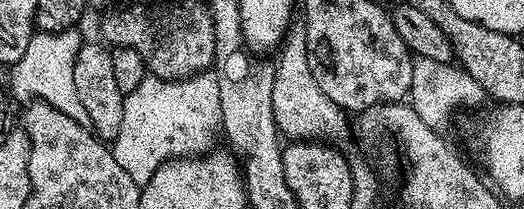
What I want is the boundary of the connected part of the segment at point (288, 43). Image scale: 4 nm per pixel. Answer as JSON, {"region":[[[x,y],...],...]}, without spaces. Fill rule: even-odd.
{"region":[[[303,22],[290,24],[277,55],[279,60],[274,65],[271,108],[278,133],[295,142],[344,145],[343,142],[349,136],[350,117],[345,109],[323,93],[311,71],[307,57],[306,26]]]}

